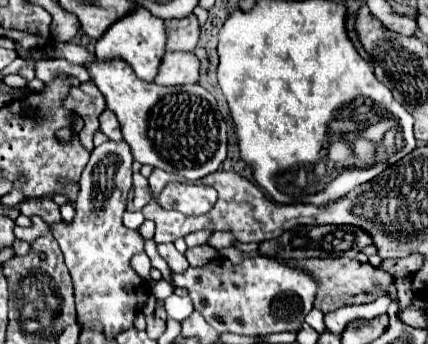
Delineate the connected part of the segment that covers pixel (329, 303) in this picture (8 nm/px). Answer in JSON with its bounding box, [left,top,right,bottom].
[289,257,395,313]

